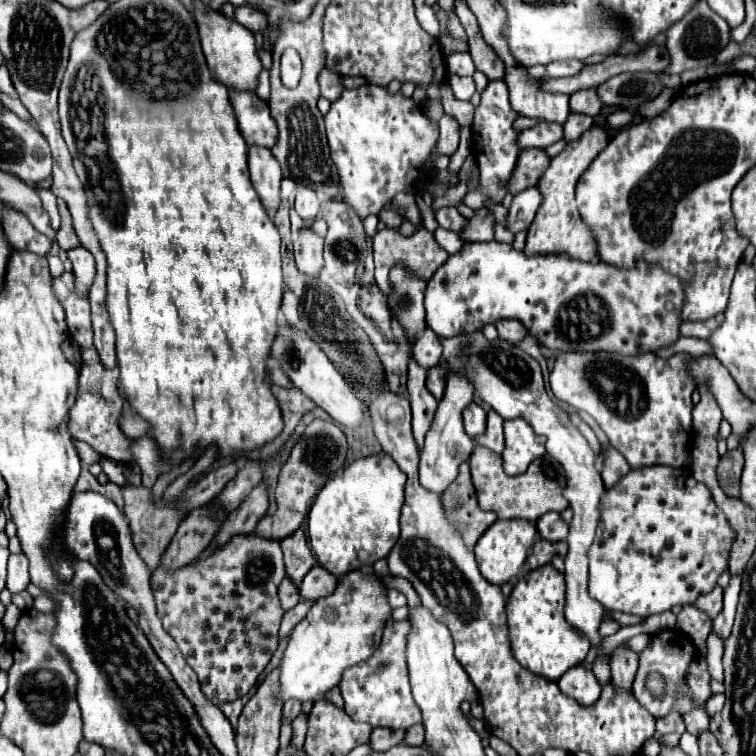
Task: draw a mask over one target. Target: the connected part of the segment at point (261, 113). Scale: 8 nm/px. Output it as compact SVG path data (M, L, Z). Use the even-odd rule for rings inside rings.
M229 92L231 104L237 114L239 130L249 146L273 148L277 142L277 126L269 114L269 106L251 92Z

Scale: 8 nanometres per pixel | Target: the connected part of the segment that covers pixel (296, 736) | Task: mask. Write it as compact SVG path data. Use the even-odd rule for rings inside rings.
M301 712L301 714L293 720L293 744L295 744L297 748L303 748L305 732L307 732L307 714Z

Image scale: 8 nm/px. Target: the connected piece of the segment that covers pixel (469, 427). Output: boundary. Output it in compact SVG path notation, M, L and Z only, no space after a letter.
M469 404L463 410L463 422L465 422L465 432L469 438L477 438L485 432L485 416L487 412L479 404Z

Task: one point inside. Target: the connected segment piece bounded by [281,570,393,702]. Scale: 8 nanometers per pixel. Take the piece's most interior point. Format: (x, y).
(339, 631)

